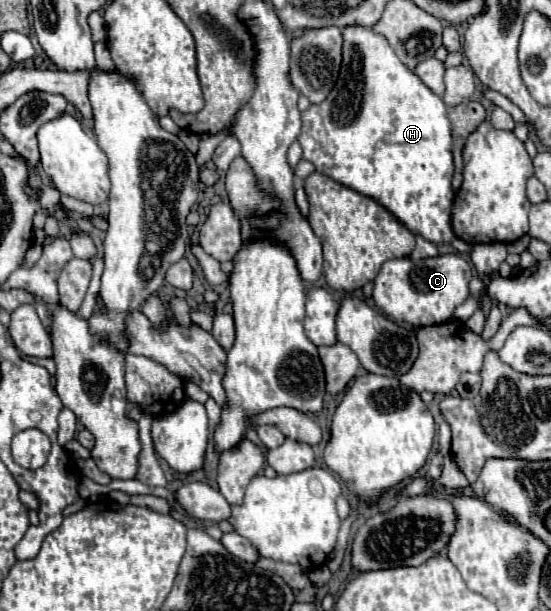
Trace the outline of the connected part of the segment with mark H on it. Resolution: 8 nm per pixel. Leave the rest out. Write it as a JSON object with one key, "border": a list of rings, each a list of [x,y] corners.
{"border":[[[350,25],[342,29],[342,37],[342,67],[334,89],[322,103],[310,105],[310,109],[302,113],[302,131],[298,141],[304,159],[314,163],[318,173],[322,171],[330,179],[386,205],[386,209],[390,209],[412,233],[434,243],[452,241],[450,209],[454,199],[454,163],[450,121],[442,97],[432,93],[420,77],[396,57],[386,37],[372,31],[372,27]]]}

